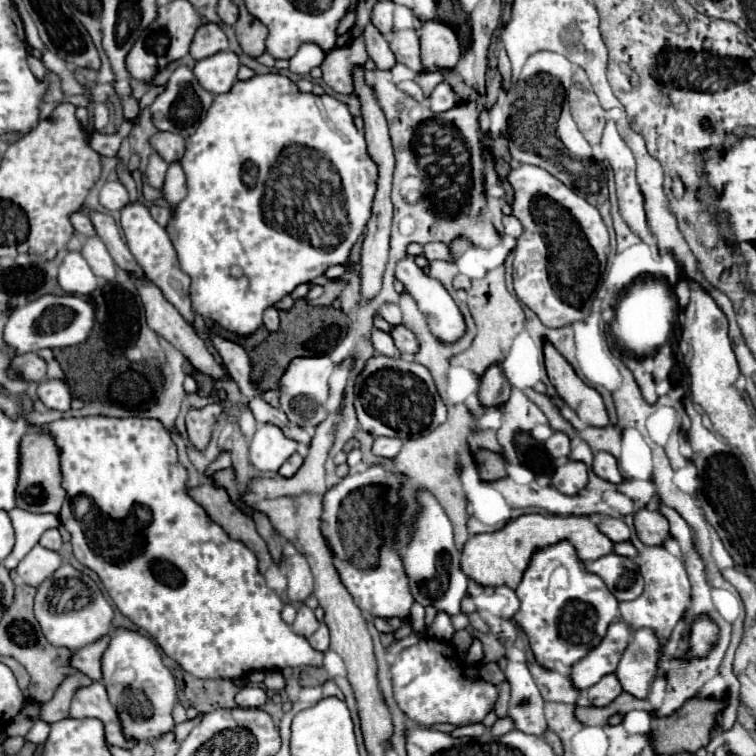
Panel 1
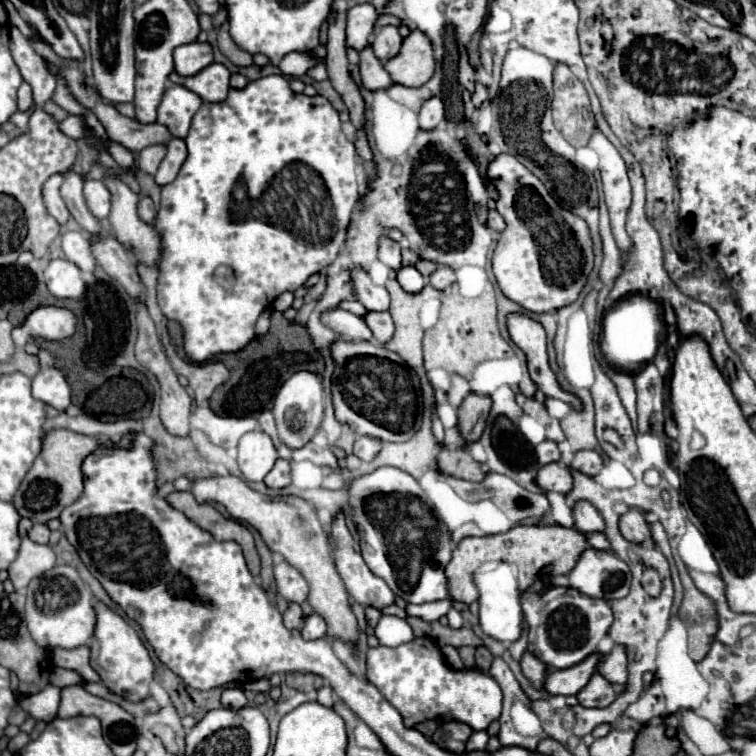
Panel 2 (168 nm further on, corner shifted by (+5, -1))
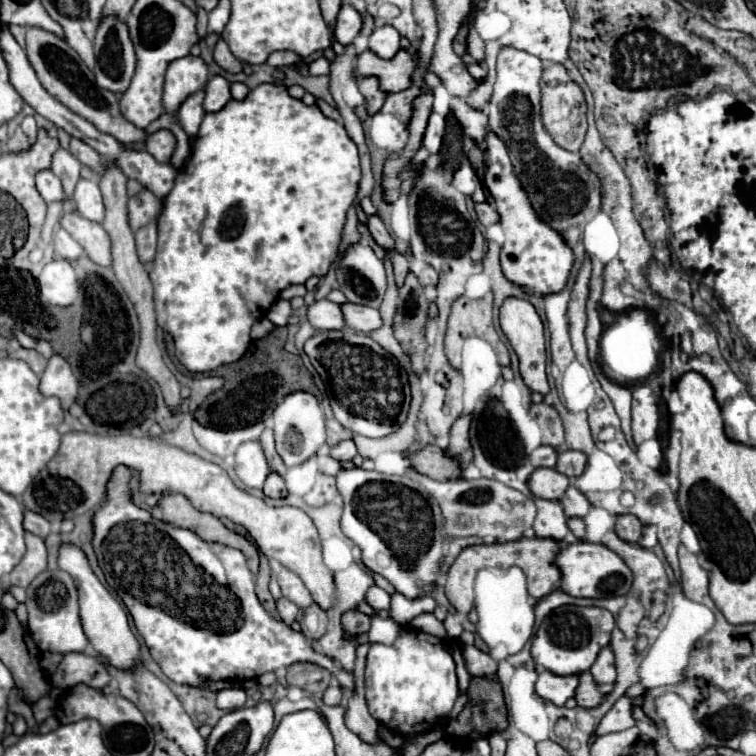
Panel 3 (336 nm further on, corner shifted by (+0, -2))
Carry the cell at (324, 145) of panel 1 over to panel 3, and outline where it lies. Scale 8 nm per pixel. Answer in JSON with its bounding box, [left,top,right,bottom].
[149,83,361,373]

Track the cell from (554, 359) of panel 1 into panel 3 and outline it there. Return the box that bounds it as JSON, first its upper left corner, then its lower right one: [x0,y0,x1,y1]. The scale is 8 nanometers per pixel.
[499,297,549,395]

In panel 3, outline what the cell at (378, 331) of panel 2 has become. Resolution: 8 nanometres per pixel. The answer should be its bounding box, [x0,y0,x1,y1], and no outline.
[339,303,381,333]

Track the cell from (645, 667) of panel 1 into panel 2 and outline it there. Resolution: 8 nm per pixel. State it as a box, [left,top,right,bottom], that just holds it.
[598,644,628,686]

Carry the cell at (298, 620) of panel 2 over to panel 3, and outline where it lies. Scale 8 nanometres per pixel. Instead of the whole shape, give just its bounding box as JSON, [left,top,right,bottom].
[277,597,299,625]

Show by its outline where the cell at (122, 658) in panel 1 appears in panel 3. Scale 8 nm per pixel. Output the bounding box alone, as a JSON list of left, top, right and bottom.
[57,541,139,669]

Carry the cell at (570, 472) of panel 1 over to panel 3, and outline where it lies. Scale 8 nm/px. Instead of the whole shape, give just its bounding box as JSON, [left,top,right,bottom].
[527,469,569,501]

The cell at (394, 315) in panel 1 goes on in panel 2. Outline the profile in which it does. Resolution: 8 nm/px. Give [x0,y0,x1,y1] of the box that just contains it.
[352,268,390,312]

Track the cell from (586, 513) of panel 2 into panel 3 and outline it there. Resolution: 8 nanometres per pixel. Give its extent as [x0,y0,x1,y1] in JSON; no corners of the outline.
[561,485,591,517]

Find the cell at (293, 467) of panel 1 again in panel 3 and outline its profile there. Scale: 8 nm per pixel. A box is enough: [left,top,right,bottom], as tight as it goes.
[263,473,287,497]

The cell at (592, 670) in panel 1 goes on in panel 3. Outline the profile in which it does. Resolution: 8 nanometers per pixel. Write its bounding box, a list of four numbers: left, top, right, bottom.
[535,669,577,707]

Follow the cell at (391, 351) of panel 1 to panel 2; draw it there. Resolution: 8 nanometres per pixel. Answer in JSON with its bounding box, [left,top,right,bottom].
[322,308,372,342]

